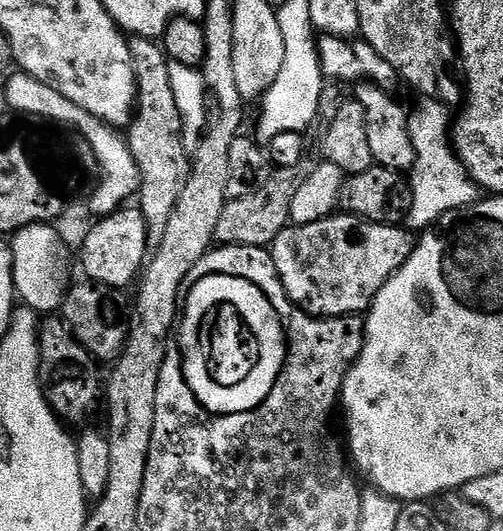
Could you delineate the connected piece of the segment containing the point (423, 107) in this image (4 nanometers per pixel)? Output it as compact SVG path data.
M421 97L419 101L416 107L411 107L408 116L410 140L414 140L416 159L410 171L414 204L408 213L407 225L413 231L423 232L443 214L454 214L458 210L475 206L482 191L456 152L454 138L450 133L450 118L448 122L449 107L433 98Z

